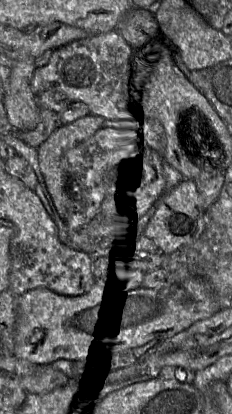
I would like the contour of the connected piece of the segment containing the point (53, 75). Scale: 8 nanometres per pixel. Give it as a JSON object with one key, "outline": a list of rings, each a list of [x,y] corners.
{"outline":[[[116,30],[90,35],[87,38],[57,47],[53,50],[49,62],[35,69],[30,83],[31,91],[37,96],[46,90],[56,90],[66,95],[71,102],[80,101],[85,103],[93,115],[110,120],[117,119],[128,113],[126,103],[120,95],[119,79],[128,68],[130,49],[131,46]]]}

